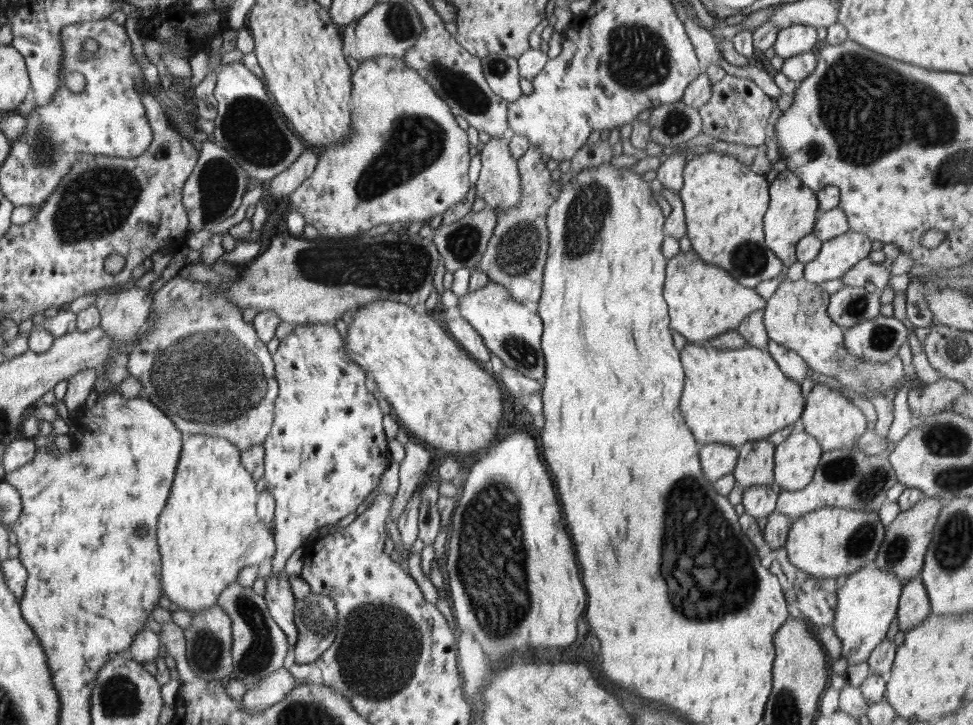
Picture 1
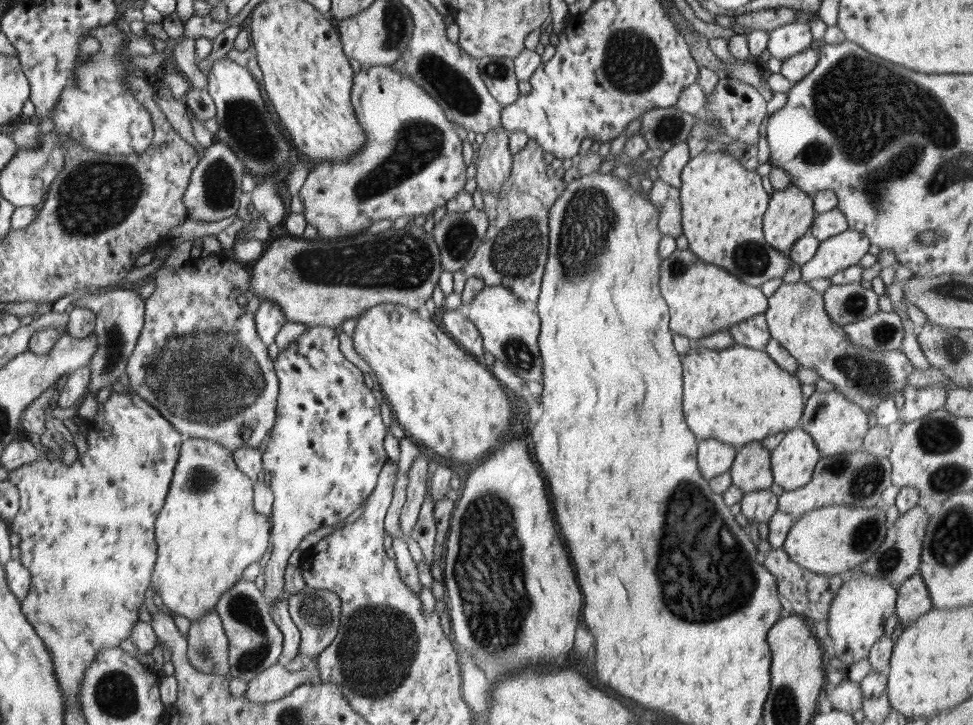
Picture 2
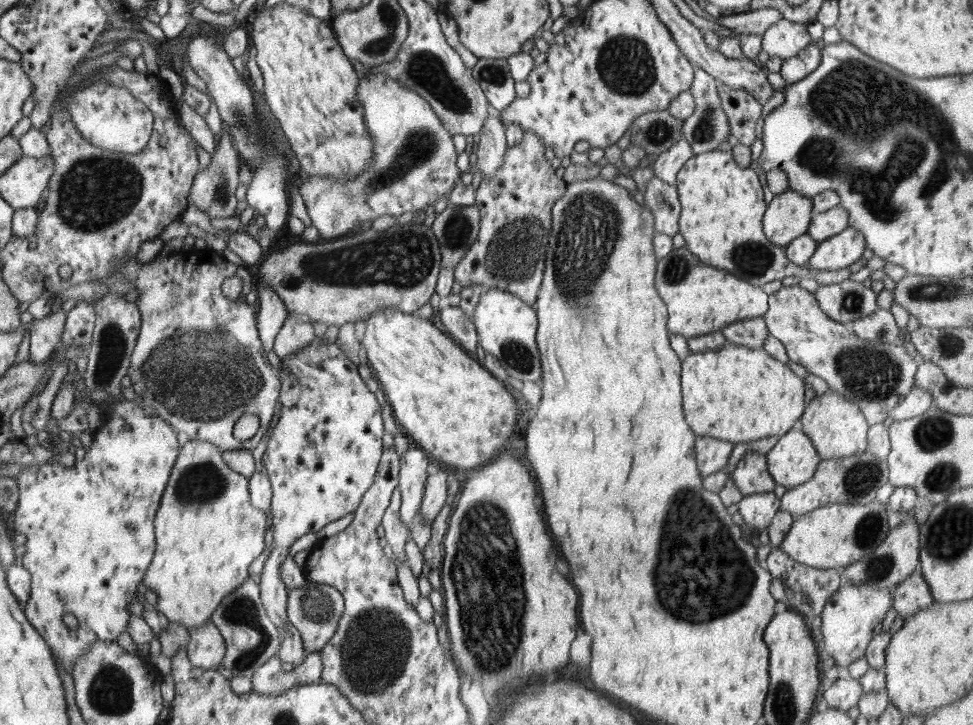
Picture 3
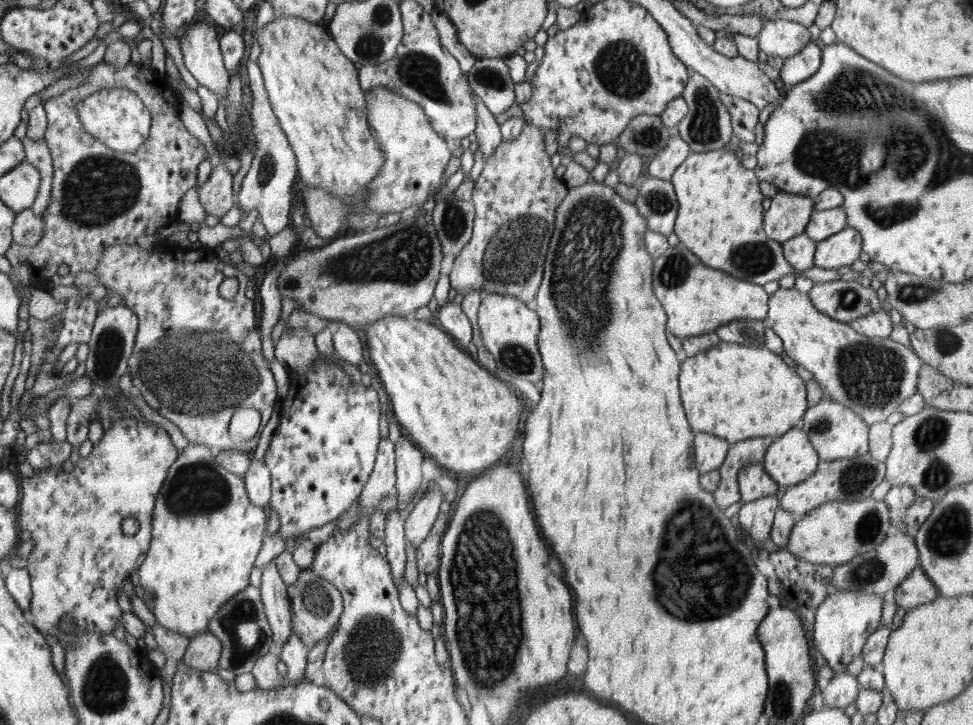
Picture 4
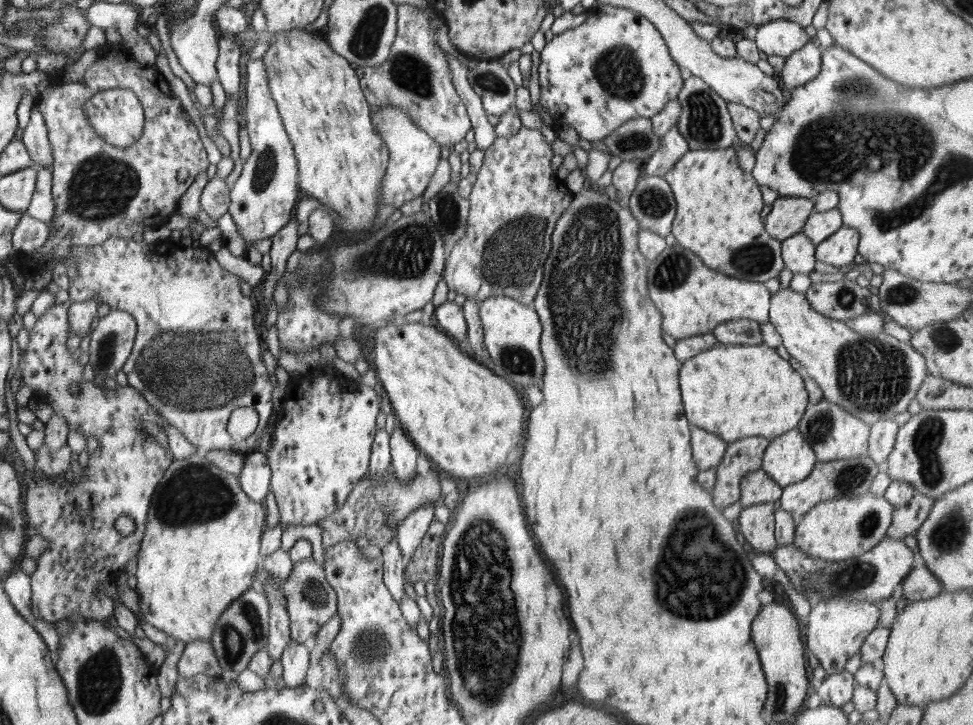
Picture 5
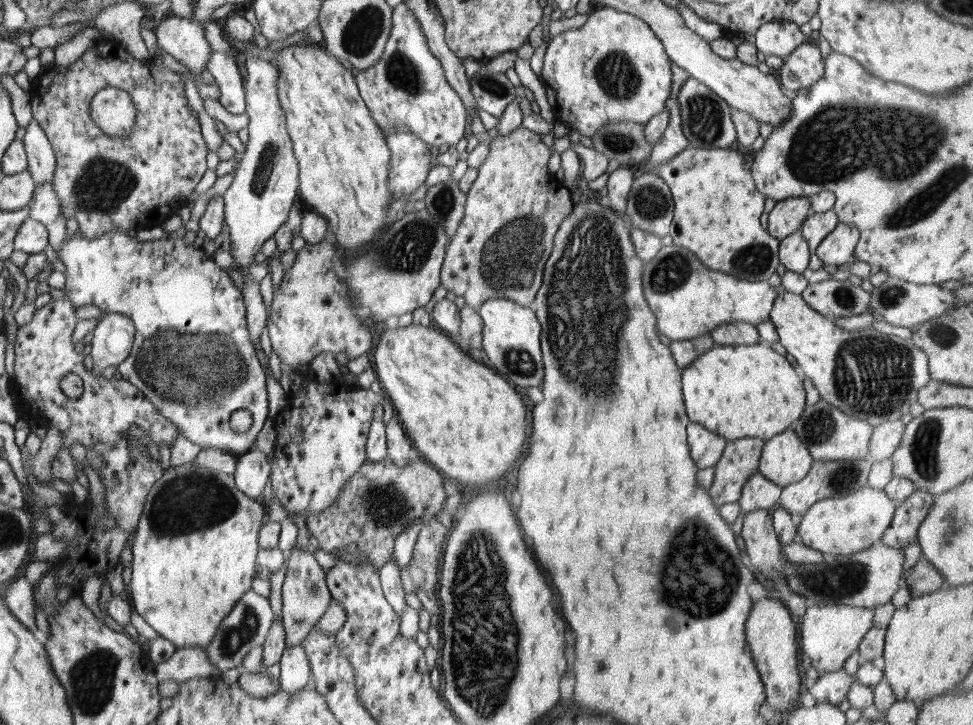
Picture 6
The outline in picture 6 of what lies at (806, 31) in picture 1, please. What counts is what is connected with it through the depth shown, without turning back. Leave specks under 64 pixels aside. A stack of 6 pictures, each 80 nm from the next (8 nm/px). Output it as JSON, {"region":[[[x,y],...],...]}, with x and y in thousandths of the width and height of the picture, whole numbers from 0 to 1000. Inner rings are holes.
{"region":[[[794,29],[785,33],[776,44],[776,52],[777,66],[783,74],[804,80],[832,55],[818,33],[811,29]]]}

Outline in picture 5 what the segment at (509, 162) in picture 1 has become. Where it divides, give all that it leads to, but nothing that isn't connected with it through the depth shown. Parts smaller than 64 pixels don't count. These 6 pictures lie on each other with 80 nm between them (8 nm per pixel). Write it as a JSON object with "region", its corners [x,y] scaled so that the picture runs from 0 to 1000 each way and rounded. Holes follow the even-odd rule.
{"region":[[[454,68],[453,70],[461,86],[467,119],[479,145],[485,179],[488,182],[489,201],[498,208],[511,192],[508,172],[502,167],[501,154],[497,152],[494,135],[487,127],[480,109],[481,92],[465,76],[458,74]]]}

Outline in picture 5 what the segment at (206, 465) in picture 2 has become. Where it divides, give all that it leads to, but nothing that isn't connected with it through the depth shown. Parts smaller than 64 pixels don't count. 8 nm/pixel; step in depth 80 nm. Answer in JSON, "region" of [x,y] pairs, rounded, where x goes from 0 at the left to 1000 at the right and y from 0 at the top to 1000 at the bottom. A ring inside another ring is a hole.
{"region":[[[202,618],[199,626],[187,634],[179,634],[170,650],[165,668],[161,670],[160,679],[156,684],[156,701],[152,708],[149,741],[146,743],[145,759],[141,764],[141,810],[145,833],[146,852],[152,861],[156,861],[177,877],[181,883],[187,883],[191,887],[210,881],[216,883],[219,876],[219,863],[223,859],[224,851],[234,839],[250,817],[259,811],[261,794],[266,789],[267,782],[267,754],[268,739],[273,730],[274,703],[271,695],[263,694],[249,676],[246,659],[231,648],[225,647],[220,639],[212,632],[211,622],[205,622]]]}

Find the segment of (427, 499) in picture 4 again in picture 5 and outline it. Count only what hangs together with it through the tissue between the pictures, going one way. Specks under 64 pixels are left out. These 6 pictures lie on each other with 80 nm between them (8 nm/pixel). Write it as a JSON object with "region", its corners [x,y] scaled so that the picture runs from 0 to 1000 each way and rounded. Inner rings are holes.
{"region":[[[438,695],[424,703],[408,728],[408,743],[416,770],[421,771],[434,748],[446,716],[446,697]]]}

